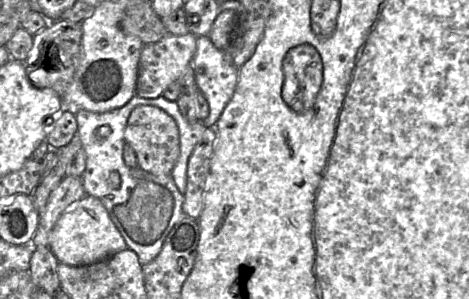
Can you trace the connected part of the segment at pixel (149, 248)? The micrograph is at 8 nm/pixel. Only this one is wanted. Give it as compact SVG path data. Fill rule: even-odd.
M134 95L124 106L94 113L79 110L76 113L77 136L86 152L86 168L81 180L86 195L98 198L106 208L111 220L124 238L127 248L134 251L141 265L151 262L162 250L163 244L173 226L184 216L184 193L187 188L189 158L200 140L206 126L202 122L188 122L181 114L176 102L163 96L149 99ZM137 106L155 106L170 115L176 122L180 137L180 155L171 174L156 176L140 167L130 168L123 159L124 133L128 118ZM99 127L110 127L110 135L97 140Z

